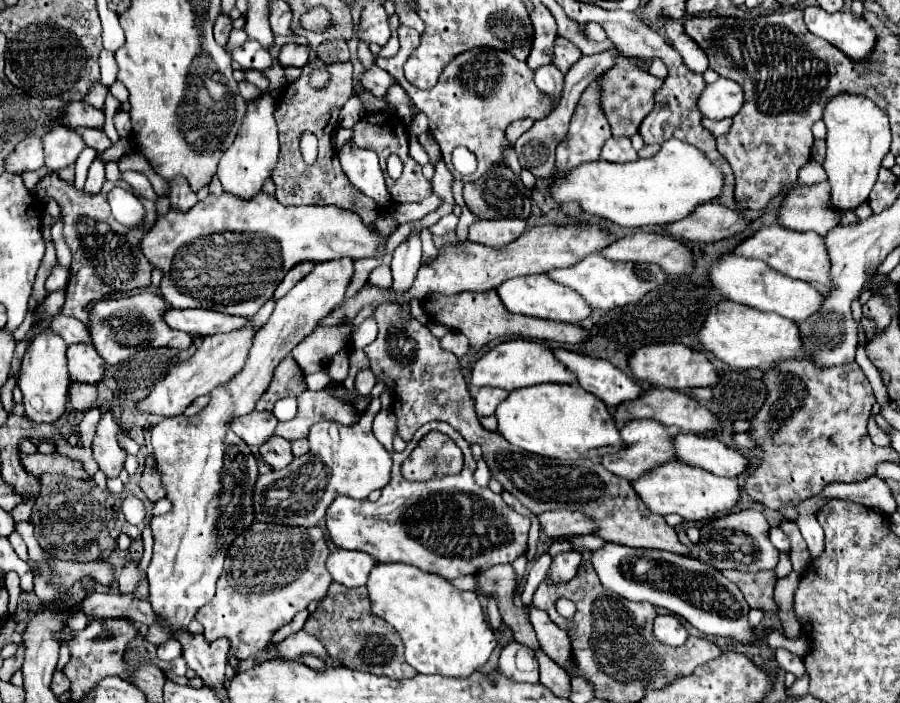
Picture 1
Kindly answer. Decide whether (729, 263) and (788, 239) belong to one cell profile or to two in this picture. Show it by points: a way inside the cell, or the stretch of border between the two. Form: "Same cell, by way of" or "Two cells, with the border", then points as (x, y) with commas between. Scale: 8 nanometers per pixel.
Two cells, with the border (731, 253), (743, 256), (744, 258), (761, 260), (765, 265), (790, 278), (807, 281)

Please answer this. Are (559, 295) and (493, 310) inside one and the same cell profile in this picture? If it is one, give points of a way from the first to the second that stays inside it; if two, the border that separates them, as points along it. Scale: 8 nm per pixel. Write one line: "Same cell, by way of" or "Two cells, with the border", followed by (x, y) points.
Two cells, with the border (496, 289), (502, 304), (510, 312), (578, 325)

